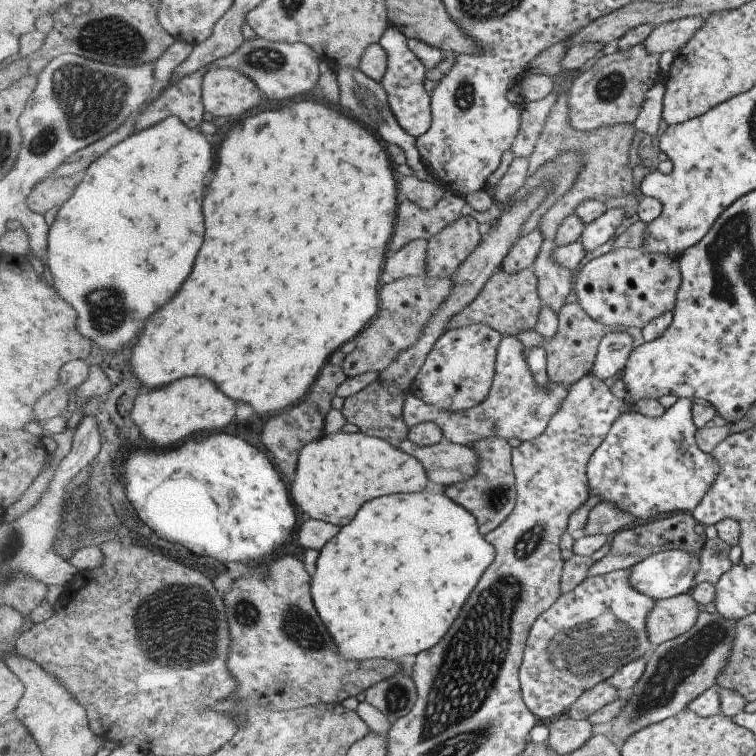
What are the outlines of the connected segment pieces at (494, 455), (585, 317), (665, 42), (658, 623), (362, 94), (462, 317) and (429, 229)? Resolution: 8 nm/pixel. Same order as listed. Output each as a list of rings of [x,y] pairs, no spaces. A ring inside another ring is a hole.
[[[505,437],[479,439],[471,445],[480,457],[479,472],[470,479],[442,487],[441,490],[455,502],[469,509],[479,521],[480,531],[487,536],[498,529],[508,519],[517,506],[518,490],[516,487],[516,471],[512,463],[514,447]]]
[[[576,299],[565,303],[557,314],[558,331],[545,346],[548,358],[548,375],[551,382],[570,387],[592,372],[603,337],[611,331],[619,331],[619,328],[597,322],[591,318]]]
[[[683,17],[656,26],[643,43],[652,53],[676,52],[704,26],[705,17]]]
[[[692,593],[658,600],[648,618],[648,633],[654,648],[689,632],[703,613]]]
[[[344,68],[338,70],[338,81],[340,84],[340,100],[341,104],[351,110],[357,118],[361,116],[361,122],[365,122],[371,130],[379,133],[379,136],[386,140],[387,143],[396,144],[406,150],[408,156],[408,164],[416,172],[417,177],[421,180],[429,180],[434,182],[435,174],[431,170],[431,166],[425,162],[424,158],[420,155],[417,144],[417,139],[406,135],[406,130],[399,124],[392,106],[388,99],[388,92],[385,87],[370,76],[367,76],[359,69]]]
[[[533,268],[517,275],[499,270],[486,284],[480,295],[454,317],[449,329],[484,324],[498,330],[505,337],[518,336],[520,332],[535,328],[539,320],[541,305],[543,304],[539,294],[539,278]]]
[[[446,191],[445,196],[432,209],[421,208],[403,197],[398,208],[396,231],[388,246],[387,255],[399,252],[417,239],[430,241],[457,221],[463,208],[465,197],[453,191]]]

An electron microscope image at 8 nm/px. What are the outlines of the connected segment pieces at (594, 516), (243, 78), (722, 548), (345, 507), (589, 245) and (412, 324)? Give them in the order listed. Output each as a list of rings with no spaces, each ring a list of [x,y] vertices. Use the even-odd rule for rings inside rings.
[[[599,502],[590,510],[581,535],[607,535],[611,539],[619,531],[636,523],[637,519],[629,513],[623,512],[611,503]]]
[[[219,67],[210,70],[204,78],[203,107],[219,118],[243,116],[261,104],[264,97],[257,83],[238,69]]]
[[[718,537],[706,541],[704,548],[701,550],[702,567],[697,573],[694,588],[702,582],[716,586],[720,578],[734,567],[731,558],[729,558],[731,547]]]
[[[363,432],[325,434],[300,452],[296,478],[291,482],[293,500],[305,517],[344,527],[359,508],[385,494],[423,492],[432,486],[425,465],[415,456]]]
[[[623,208],[610,209],[601,218],[586,225],[586,229],[580,238],[586,251],[595,250],[603,244],[608,244],[607,242],[617,234],[623,218]]]
[[[403,277],[381,287],[383,312],[379,320],[373,320],[361,336],[355,338],[356,347],[346,355],[341,366],[348,378],[386,369],[391,360],[406,348],[412,347],[423,335],[424,328],[431,323],[432,316],[449,300],[454,282],[449,278]],[[385,320],[385,322],[383,322]]]

